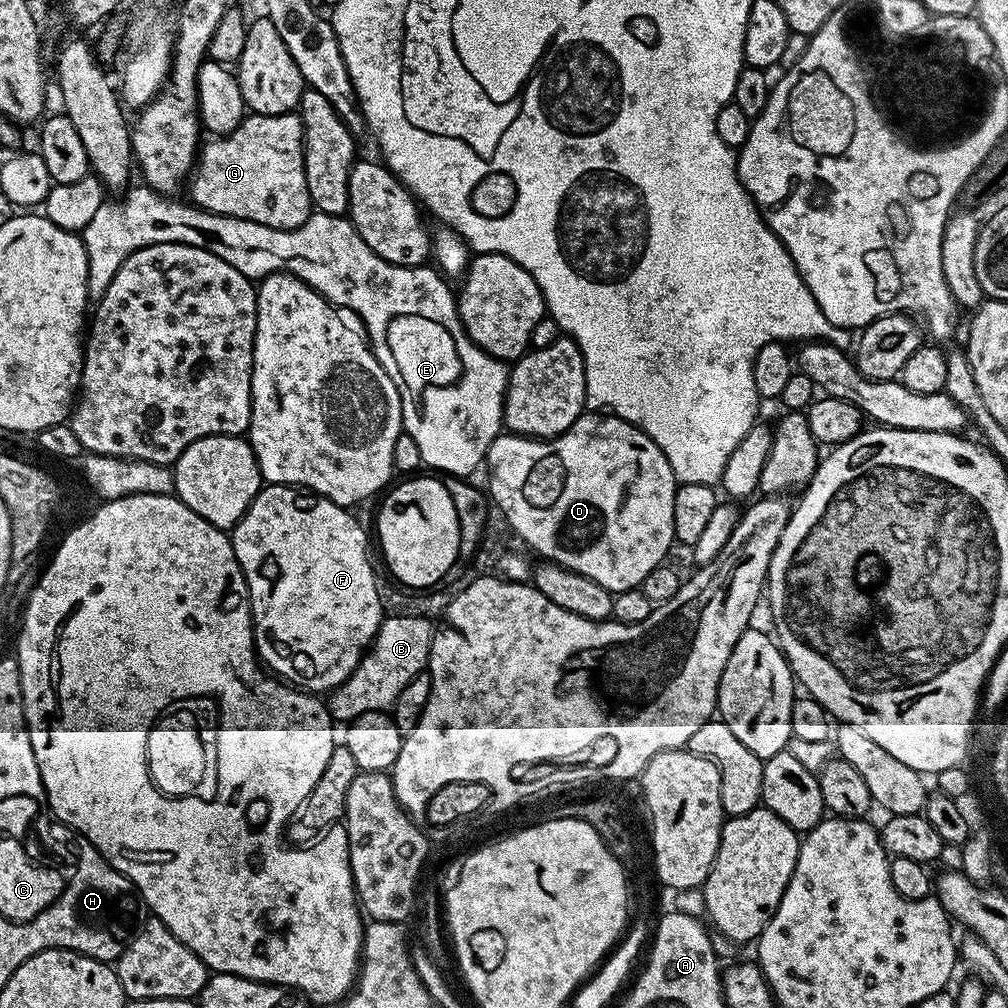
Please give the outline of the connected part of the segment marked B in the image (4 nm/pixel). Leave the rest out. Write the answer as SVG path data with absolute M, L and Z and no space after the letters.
M392 616L381 620L376 637L368 646L368 651L358 662L358 666L342 682L327 693L326 703L333 721L351 722L367 712L382 712L391 709L398 694L410 678L428 667L428 655L432 645L434 627L424 616Z

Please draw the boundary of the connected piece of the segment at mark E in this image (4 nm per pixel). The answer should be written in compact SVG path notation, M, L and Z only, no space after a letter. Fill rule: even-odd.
M147 186L141 189L140 196L130 197L125 208L112 202L98 206L94 218L86 222L82 231L88 267L88 295L93 301L100 300L102 294L106 294L106 286L110 286L114 274L118 274L118 266L122 266L124 259L147 244L185 244L201 248L222 258L222 262L230 262L238 274L253 282L259 282L275 272L289 272L314 289L329 304L340 310L349 308L361 320L359 323L373 354L378 358L382 370L390 374L398 390L402 428L418 445L422 465L437 468L432 469L437 473L449 472L452 478L468 478L479 464L481 467L485 463L488 447L502 432L509 369L505 361L486 354L469 338L464 323L460 321L457 297L453 289L452 292L448 289L449 281L435 267L407 268L378 258L378 254L374 254L374 250L362 242L347 215L335 216L313 211L306 222L302 222L302 226L275 228L262 226L262 222L246 218L220 216L188 202L178 204L174 201L176 199Z

